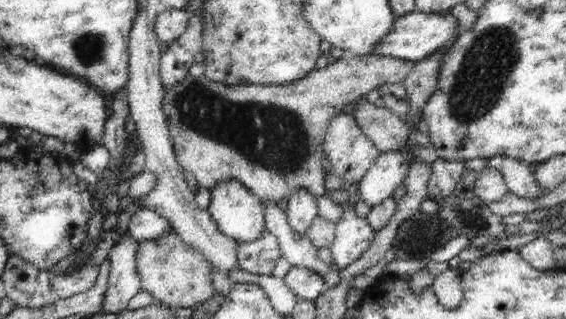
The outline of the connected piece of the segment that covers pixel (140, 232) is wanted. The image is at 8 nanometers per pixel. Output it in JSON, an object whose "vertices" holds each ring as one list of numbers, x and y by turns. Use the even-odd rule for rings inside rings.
{"vertices":[[141,207,130,218,127,236,137,241,155,240,172,230,172,224,160,214]]}

